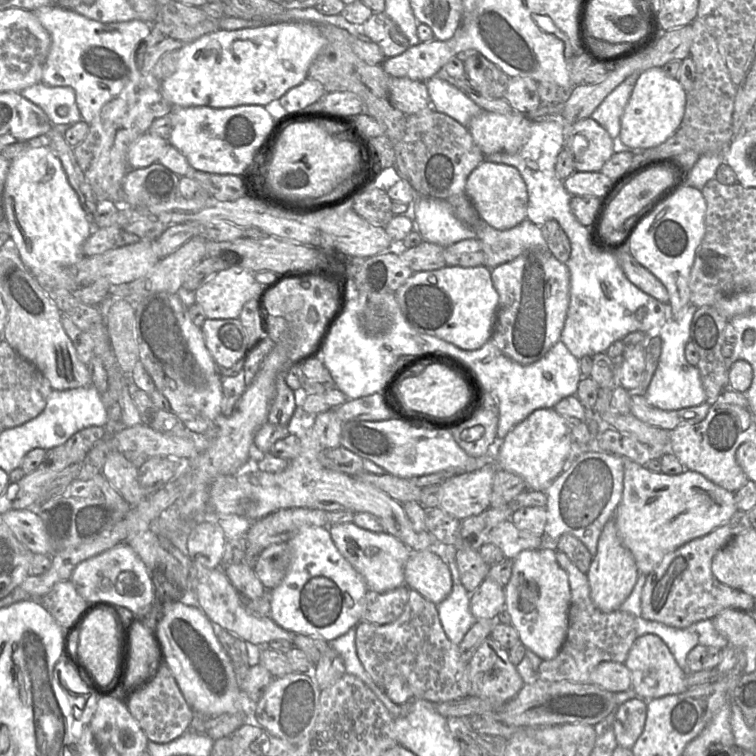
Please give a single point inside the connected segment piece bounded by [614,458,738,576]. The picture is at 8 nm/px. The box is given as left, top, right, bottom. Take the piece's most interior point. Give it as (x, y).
(658, 513)

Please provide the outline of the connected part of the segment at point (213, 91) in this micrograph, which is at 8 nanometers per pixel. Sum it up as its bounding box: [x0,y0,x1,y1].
[161,22,326,108]

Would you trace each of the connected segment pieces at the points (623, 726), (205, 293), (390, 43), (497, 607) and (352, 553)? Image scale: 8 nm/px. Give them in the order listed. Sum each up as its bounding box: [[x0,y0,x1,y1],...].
[[613,699,647,749],[196,268,262,319],[361,12,410,58],[470,577,505,620],[330,522,412,592]]

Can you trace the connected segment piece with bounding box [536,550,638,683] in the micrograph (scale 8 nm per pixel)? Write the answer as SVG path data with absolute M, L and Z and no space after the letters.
M556 550L556 559L568 575L571 592L567 637L555 658L543 660L536 671L536 678L549 682L590 683L590 673L601 662L624 663L626 661L632 645L638 638L635 619L630 613L620 610L604 613L597 609L590 596L587 574L580 571L561 551Z

